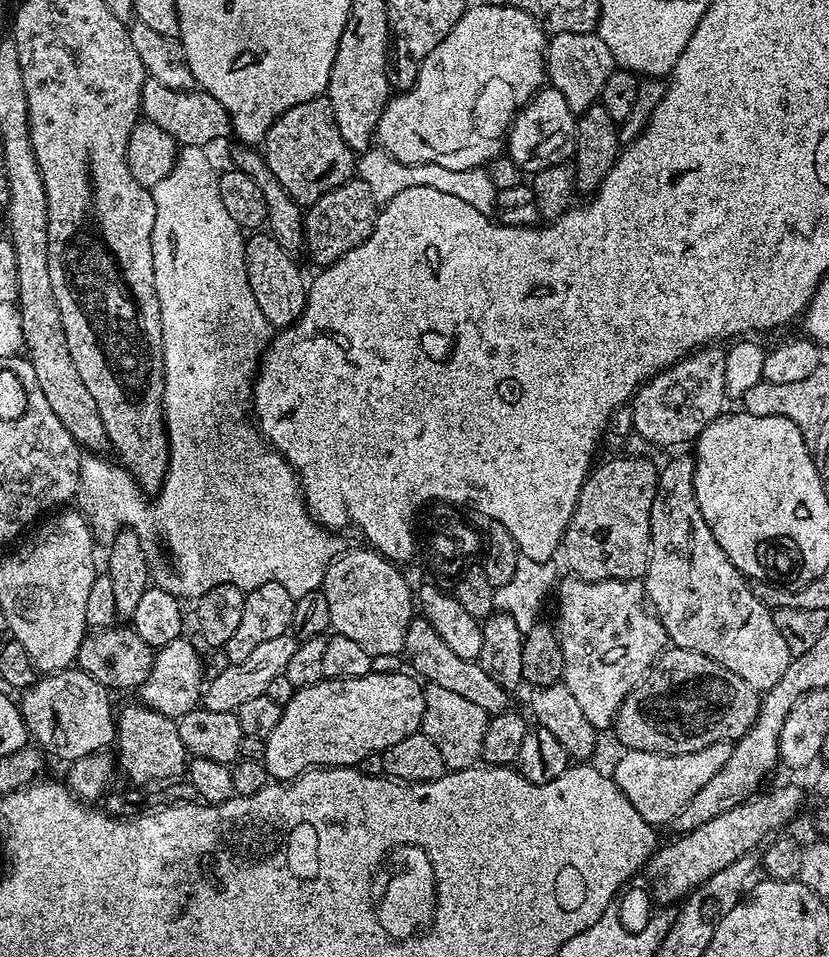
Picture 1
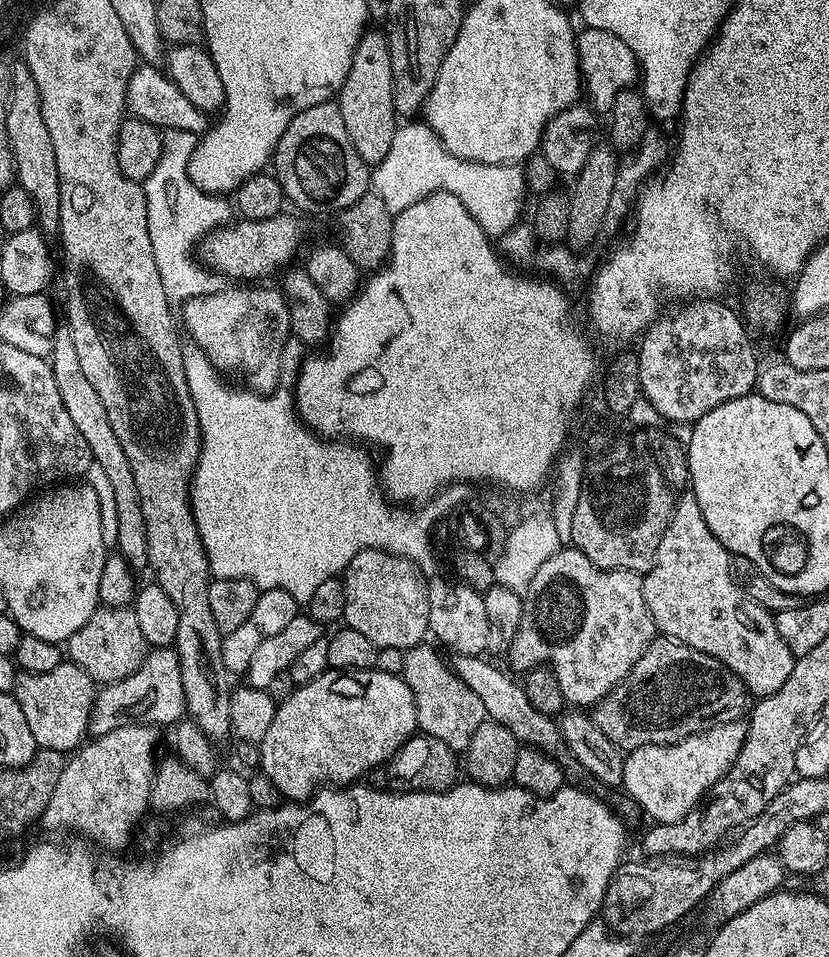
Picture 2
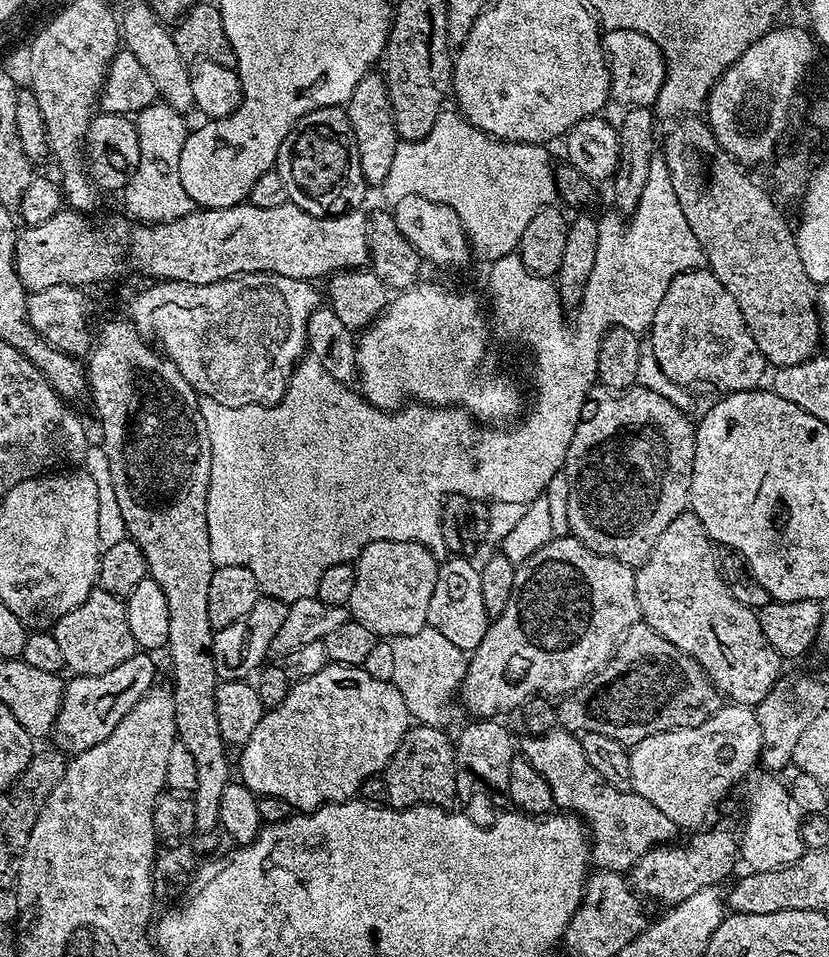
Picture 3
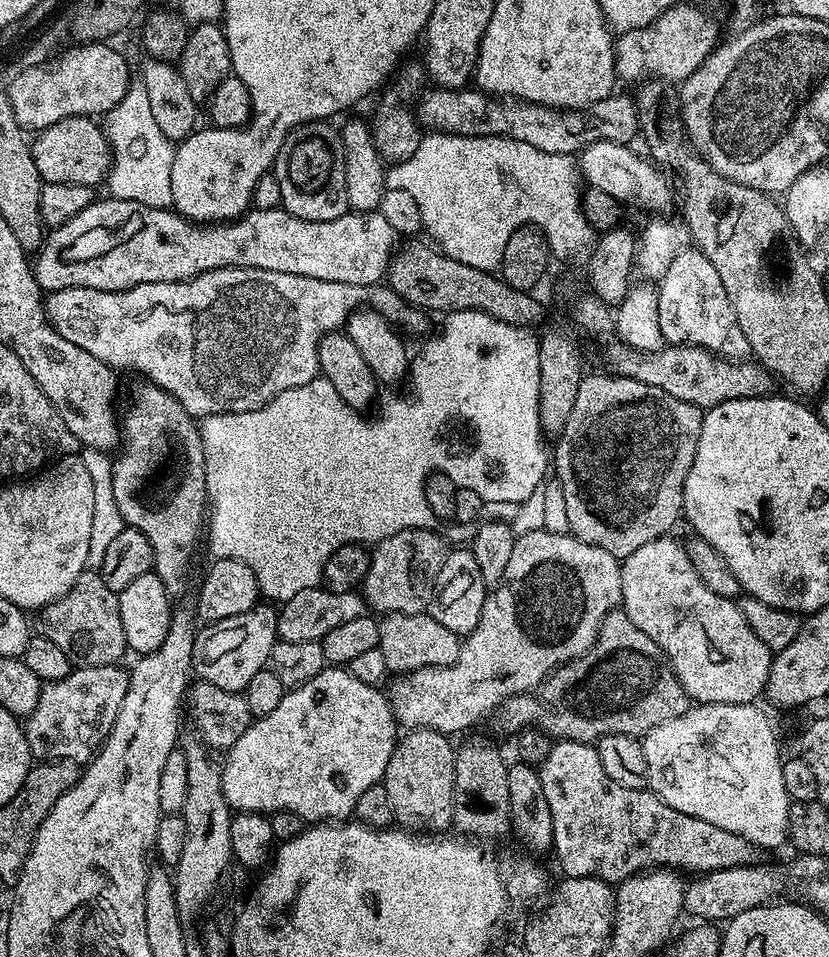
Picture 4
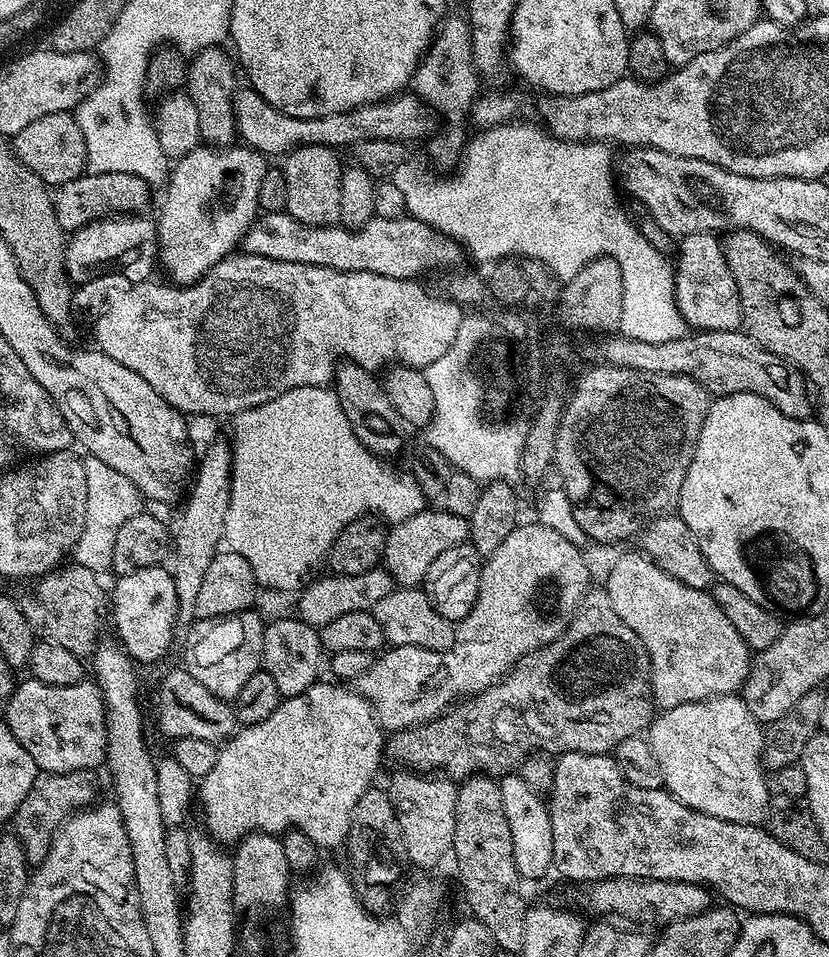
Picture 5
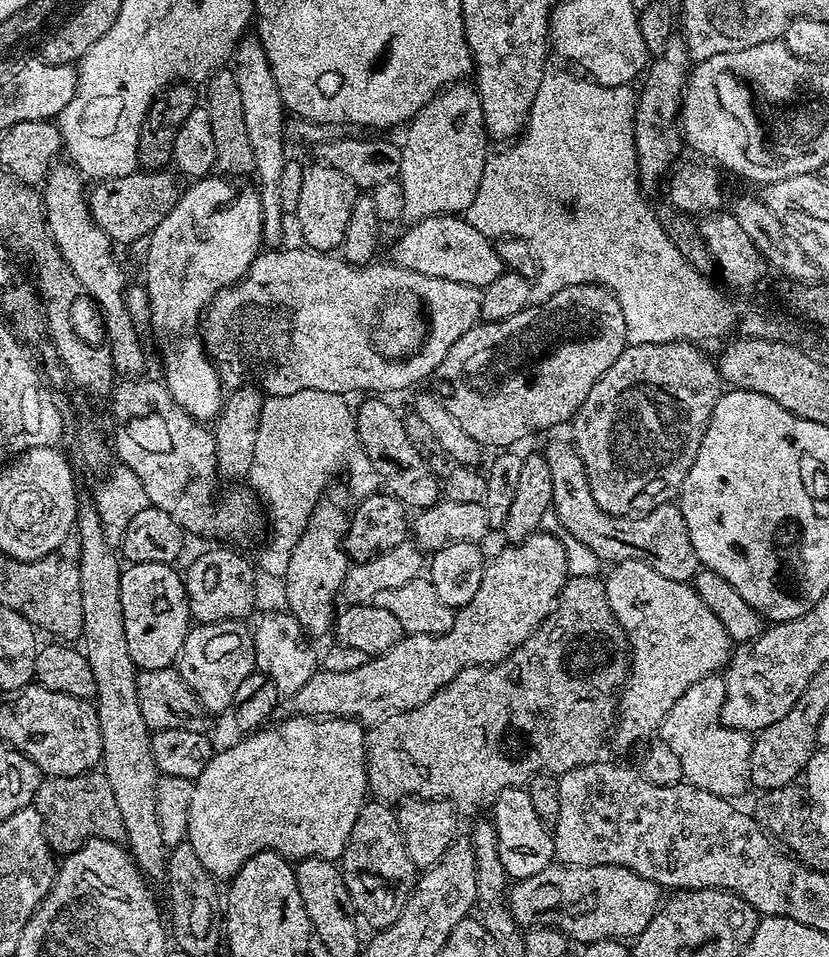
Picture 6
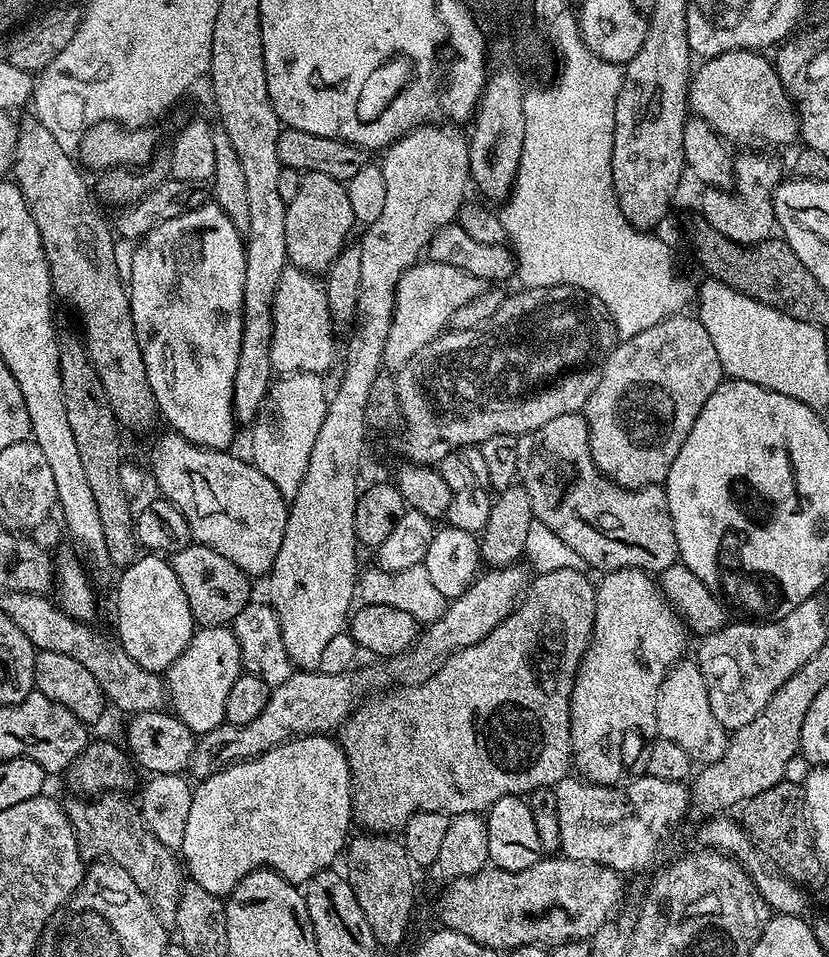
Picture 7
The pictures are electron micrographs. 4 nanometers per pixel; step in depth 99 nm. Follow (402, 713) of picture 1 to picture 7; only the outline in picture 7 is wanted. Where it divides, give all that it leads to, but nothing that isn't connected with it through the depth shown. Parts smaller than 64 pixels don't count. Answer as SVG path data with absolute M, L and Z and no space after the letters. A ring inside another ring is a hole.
M321 734L319 736L297 736L294 740L287 740L285 744L274 746L268 752L254 757L252 760L240 760L237 764L230 764L221 772L208 776L205 780L195 785L190 802L190 814L186 821L186 838L182 838L182 846L179 851L182 853L182 864L190 877L191 883L202 886L202 890L210 890L210 894L221 898L227 897L229 892L250 874L259 868L273 868L282 878L286 878L291 884L303 886L310 877L318 874L324 869L331 869L341 859L346 845L350 840L348 831L354 828L354 817L352 815L352 775L350 766L343 748L331 735Z

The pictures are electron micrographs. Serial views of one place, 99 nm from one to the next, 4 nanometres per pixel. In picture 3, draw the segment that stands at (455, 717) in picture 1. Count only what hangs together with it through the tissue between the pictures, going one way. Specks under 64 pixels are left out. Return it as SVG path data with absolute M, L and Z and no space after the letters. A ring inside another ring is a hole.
M425 626L418 634L395 637L390 644L390 679L402 694L409 717L420 724L443 725L448 707L468 673L469 657L438 630Z

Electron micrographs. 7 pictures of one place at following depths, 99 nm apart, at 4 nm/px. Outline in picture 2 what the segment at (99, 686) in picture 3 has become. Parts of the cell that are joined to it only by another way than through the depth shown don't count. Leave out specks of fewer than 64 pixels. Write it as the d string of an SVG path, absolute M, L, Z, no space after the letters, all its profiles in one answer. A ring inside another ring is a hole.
M169 646L167 648L157 648L149 651L144 657L142 666L134 670L121 680L115 680L112 684L103 685L97 691L96 699L92 702L92 715L90 717L90 732L93 737L105 736L110 730L119 728L122 721L143 700L148 700L156 692L156 708L160 711L162 719L168 723L168 726L175 725L176 721L185 715L186 705L184 703L184 691L182 690L182 670L180 669L182 661L176 657L176 648Z

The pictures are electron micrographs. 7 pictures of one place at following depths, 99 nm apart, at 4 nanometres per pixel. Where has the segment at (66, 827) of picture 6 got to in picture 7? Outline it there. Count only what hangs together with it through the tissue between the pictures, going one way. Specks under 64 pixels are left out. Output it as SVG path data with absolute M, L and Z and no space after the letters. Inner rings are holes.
M106 792L91 798L72 798L67 802L66 811L76 831L77 844L84 854L93 852L96 858L122 866L122 870L134 878L134 886L146 894L154 914L158 914L158 922L165 926L175 925L180 890L186 883L181 857L150 834L139 807L133 801L131 804L128 798L124 794Z

